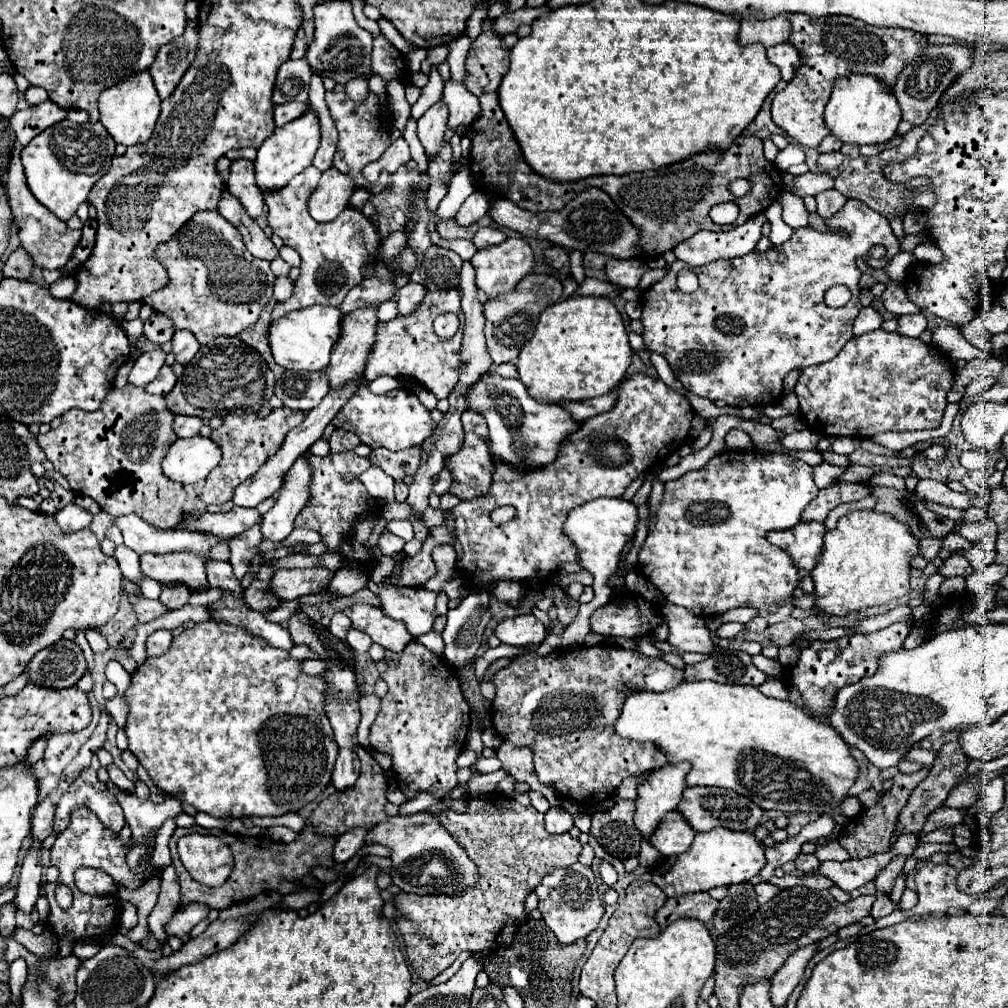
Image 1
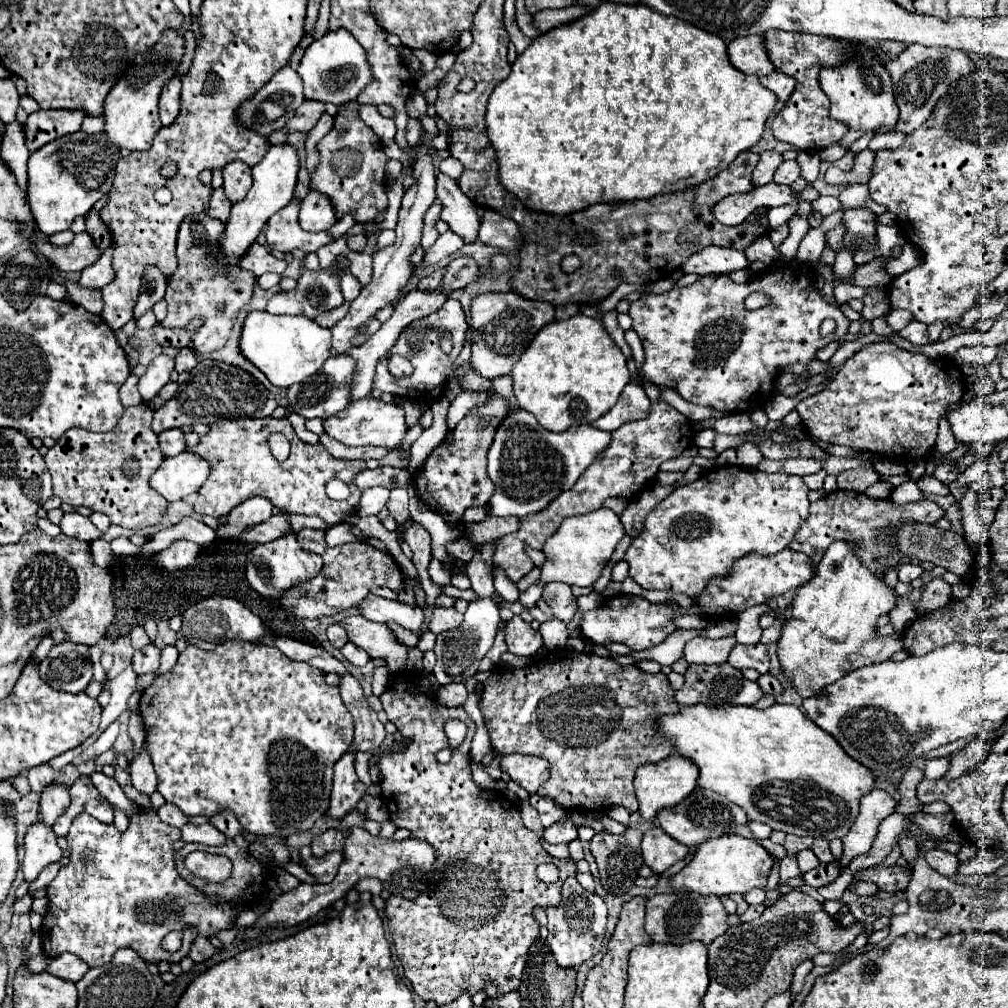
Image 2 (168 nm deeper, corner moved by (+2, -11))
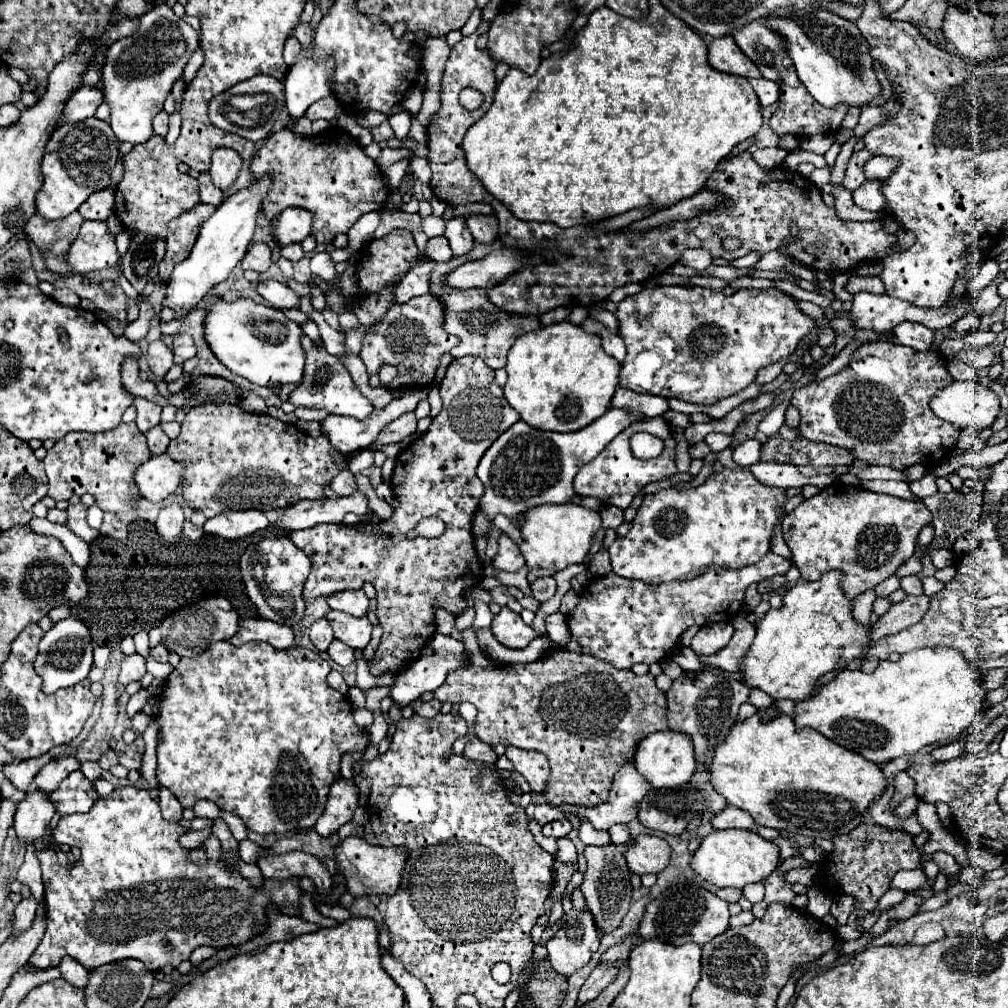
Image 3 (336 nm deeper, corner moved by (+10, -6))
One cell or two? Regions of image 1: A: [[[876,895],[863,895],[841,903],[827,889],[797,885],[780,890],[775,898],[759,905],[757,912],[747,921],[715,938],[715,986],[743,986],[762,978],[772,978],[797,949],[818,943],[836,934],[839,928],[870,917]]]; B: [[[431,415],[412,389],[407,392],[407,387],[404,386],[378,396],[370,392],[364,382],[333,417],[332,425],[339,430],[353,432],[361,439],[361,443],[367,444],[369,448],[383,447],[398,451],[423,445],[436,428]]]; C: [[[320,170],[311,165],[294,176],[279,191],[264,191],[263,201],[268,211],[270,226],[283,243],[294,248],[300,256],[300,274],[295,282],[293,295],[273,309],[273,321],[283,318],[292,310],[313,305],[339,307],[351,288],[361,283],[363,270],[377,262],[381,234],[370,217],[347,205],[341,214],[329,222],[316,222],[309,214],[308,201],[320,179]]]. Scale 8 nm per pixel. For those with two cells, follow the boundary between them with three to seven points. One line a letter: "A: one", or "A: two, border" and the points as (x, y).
A: one
B: one
C: one

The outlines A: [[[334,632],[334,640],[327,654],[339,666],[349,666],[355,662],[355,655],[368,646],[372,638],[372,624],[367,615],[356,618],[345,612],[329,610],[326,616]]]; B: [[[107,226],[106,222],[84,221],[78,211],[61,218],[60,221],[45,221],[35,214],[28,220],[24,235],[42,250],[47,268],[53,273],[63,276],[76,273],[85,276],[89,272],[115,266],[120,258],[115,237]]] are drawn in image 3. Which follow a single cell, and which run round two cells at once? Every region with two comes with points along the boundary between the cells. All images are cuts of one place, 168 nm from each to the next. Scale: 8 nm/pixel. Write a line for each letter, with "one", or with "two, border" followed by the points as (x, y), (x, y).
A: two, border (334, 639), (339, 639), (358, 652)
B: two, border (84, 221), (80, 224), (78, 233), (72, 239), (63, 256), (63, 263), (72, 272)

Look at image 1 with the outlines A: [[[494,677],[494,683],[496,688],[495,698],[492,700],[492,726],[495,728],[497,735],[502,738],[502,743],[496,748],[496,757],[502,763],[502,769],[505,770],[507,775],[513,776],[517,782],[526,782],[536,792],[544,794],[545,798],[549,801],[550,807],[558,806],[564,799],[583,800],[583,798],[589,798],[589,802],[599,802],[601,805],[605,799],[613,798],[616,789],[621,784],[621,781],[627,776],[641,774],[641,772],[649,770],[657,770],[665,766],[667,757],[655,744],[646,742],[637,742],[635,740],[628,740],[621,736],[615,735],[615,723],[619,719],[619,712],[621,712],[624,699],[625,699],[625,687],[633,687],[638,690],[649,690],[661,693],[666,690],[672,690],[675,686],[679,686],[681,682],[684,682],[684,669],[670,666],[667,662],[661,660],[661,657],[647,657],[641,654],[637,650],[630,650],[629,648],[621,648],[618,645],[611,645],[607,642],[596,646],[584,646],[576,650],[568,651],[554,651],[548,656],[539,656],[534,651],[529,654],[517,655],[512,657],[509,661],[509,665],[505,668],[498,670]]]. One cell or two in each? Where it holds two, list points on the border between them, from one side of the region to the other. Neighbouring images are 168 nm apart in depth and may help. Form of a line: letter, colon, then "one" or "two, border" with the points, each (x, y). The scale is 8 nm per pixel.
A: two, border (502, 741), (526, 746), (532, 752), (536, 777), (545, 786), (551, 786), (561, 800)

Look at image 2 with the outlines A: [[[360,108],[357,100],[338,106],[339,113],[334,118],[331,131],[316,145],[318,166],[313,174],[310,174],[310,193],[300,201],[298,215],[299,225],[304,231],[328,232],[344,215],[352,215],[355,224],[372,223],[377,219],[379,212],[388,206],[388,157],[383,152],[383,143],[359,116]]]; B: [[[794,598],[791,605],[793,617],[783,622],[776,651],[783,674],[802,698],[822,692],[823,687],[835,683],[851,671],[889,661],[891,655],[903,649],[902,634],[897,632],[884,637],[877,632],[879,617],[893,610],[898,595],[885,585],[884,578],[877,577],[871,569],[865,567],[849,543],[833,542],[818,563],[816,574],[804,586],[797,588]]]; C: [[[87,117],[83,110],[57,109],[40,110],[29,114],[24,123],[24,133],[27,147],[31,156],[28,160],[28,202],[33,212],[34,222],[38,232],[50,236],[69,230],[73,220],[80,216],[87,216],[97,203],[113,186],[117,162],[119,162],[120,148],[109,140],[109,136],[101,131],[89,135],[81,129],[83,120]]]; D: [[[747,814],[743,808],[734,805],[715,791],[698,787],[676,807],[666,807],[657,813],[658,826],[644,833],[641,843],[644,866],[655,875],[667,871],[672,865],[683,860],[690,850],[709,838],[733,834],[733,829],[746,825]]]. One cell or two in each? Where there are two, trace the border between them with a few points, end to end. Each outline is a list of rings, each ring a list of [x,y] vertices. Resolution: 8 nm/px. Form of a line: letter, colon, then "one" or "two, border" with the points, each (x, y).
A: two, border (310, 191), (315, 190), (324, 194), (331, 203), (334, 214), (338, 219)
B: one
C: two, border (79, 130), (59, 136), (31, 154)
D: two, border (657, 826), (660, 826), (670, 836), (692, 849)

